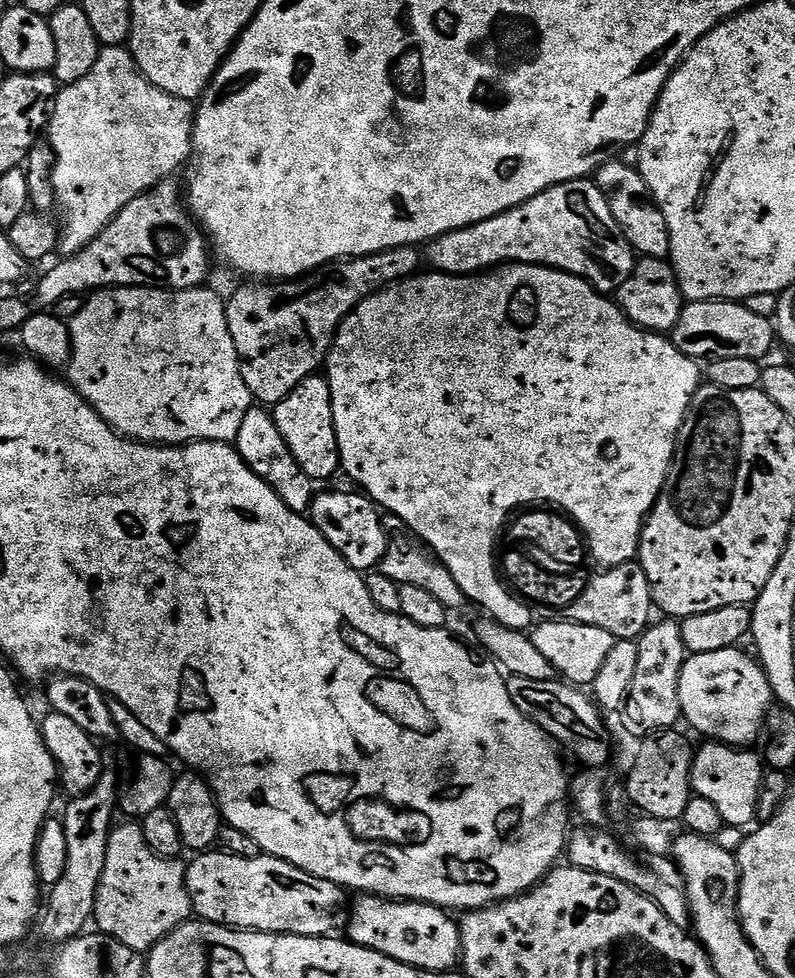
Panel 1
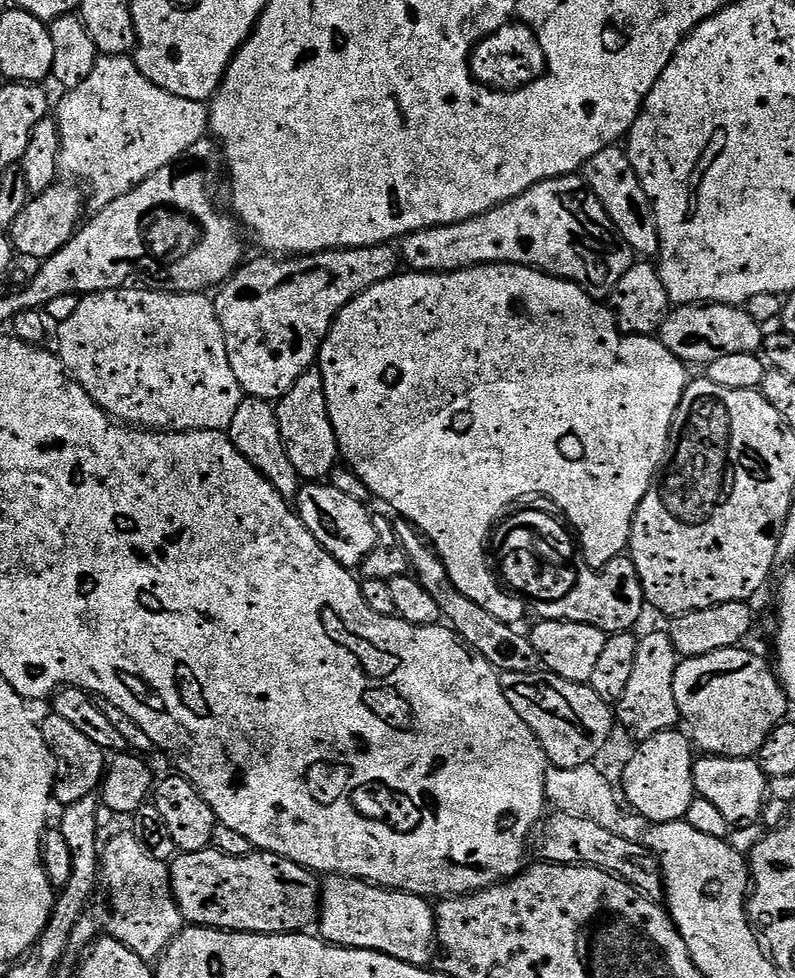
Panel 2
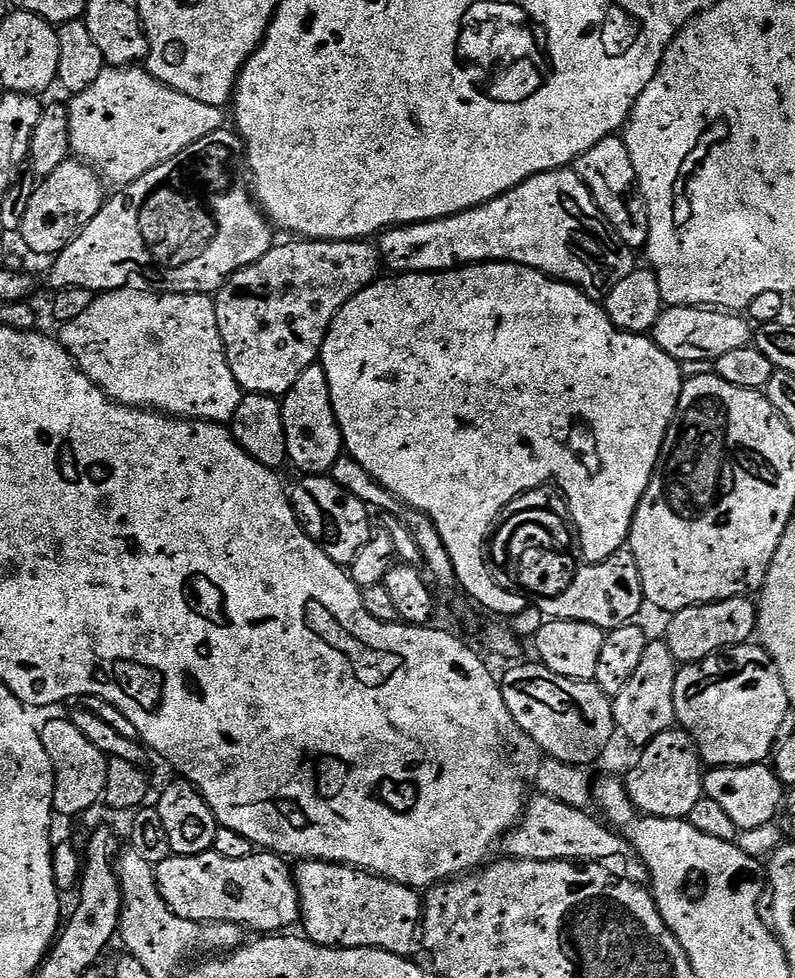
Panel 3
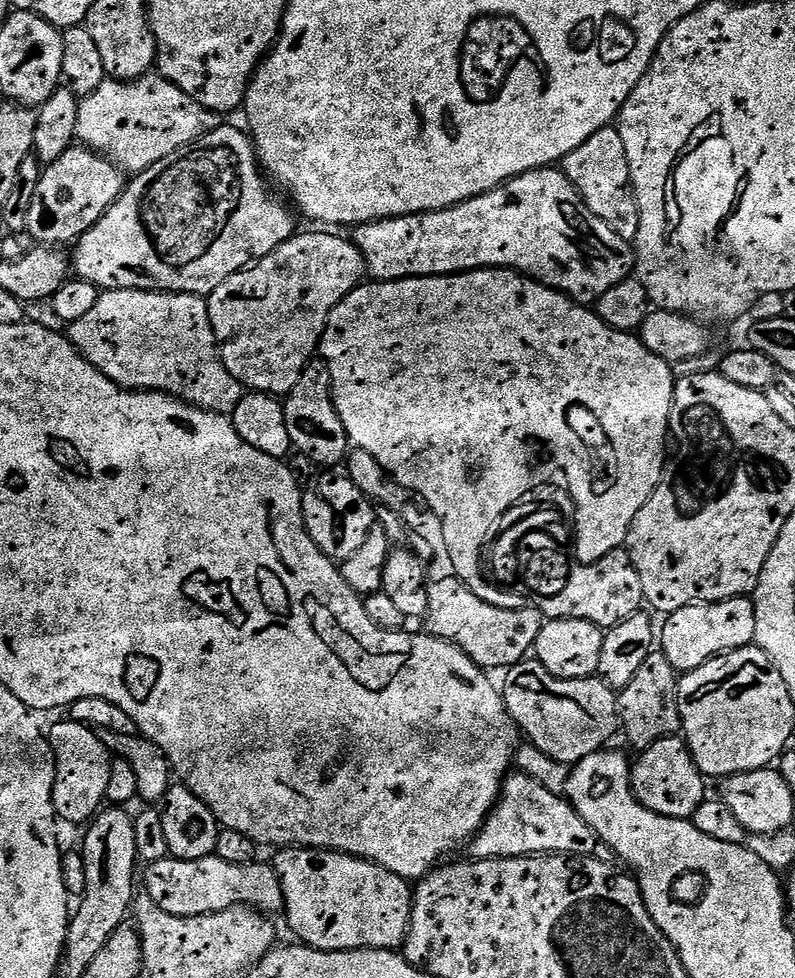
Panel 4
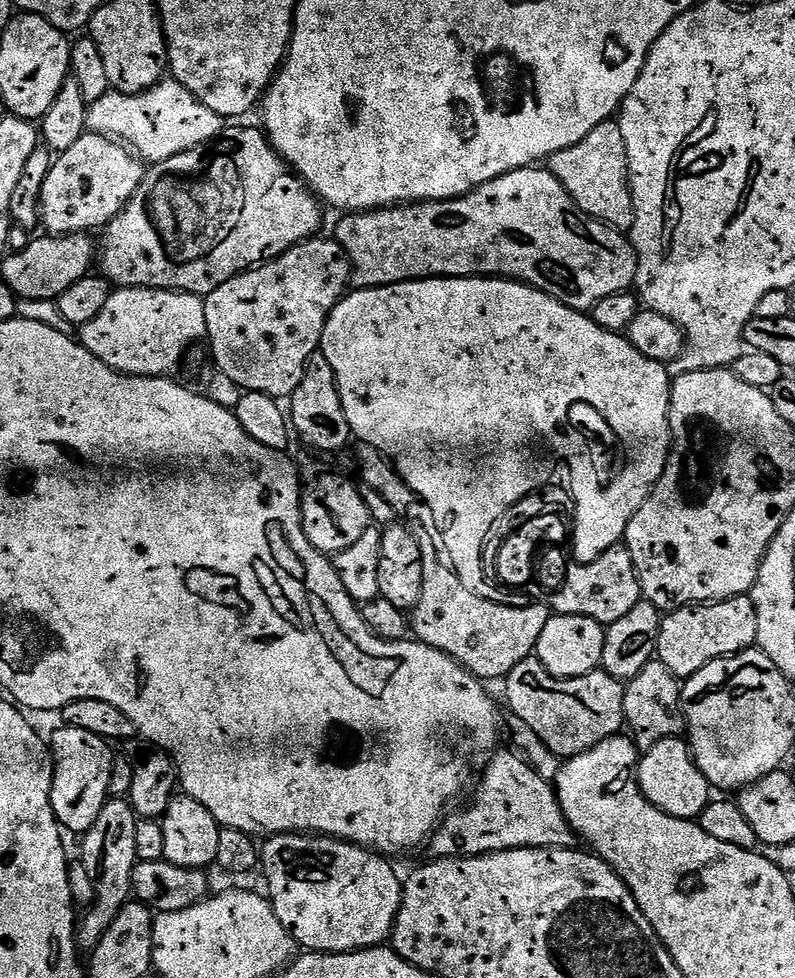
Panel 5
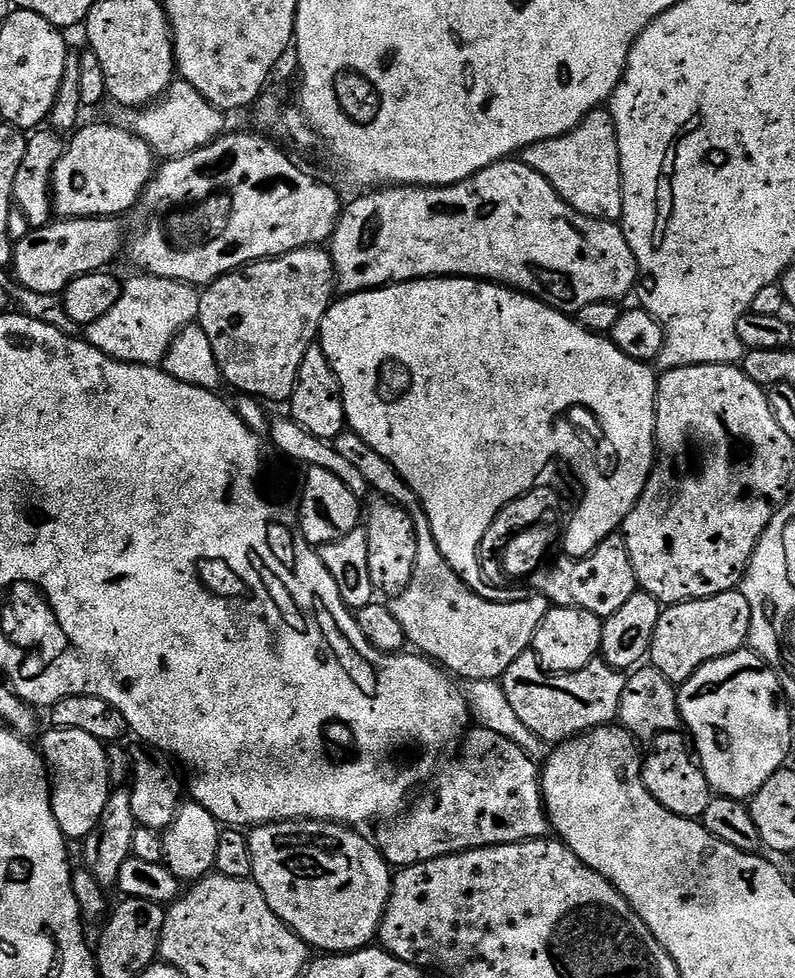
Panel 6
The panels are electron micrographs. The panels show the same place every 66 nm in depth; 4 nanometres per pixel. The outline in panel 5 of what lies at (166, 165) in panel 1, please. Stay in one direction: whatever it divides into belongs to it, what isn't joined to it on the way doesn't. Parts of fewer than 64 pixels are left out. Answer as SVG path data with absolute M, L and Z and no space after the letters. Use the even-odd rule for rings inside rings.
M165 78L145 92L130 94L110 90L98 102L88 105L88 128L101 136L110 136L123 142L149 165L166 162L174 154L194 150L200 144L209 144L226 127L225 117L214 114L210 106L202 106L186 86Z

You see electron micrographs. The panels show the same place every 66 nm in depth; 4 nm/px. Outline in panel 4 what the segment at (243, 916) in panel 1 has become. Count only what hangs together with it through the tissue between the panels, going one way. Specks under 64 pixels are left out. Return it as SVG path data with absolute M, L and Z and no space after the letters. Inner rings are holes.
M215 854L197 860L159 860L147 865L148 892L156 905L172 916L205 916L237 906L255 908L257 912L283 913L284 891L271 863L231 864Z

